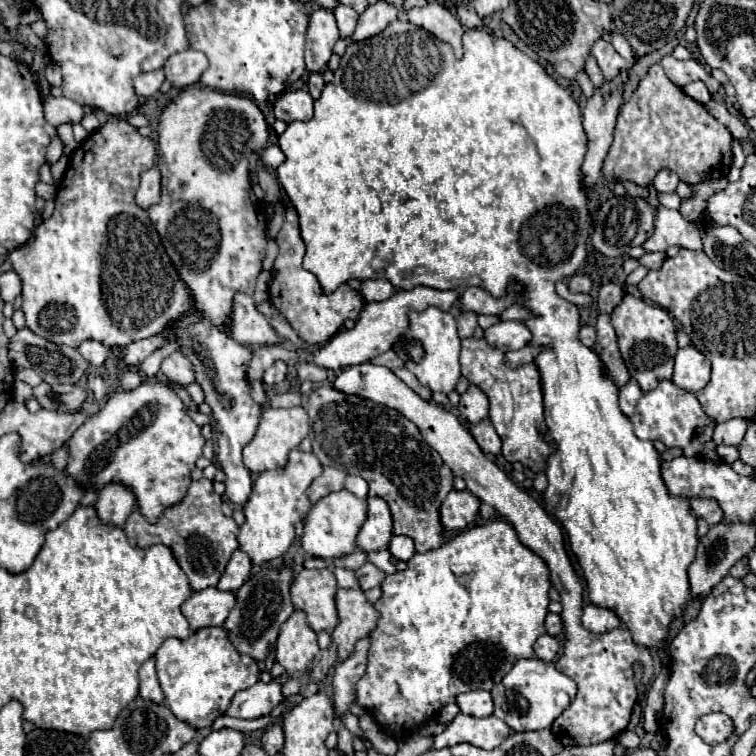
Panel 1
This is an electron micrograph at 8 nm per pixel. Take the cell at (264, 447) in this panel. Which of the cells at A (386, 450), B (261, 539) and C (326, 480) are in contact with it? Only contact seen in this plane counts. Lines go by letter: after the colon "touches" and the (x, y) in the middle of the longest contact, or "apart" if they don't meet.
A: touches (308, 419)
B: touches (278, 467)
C: apart

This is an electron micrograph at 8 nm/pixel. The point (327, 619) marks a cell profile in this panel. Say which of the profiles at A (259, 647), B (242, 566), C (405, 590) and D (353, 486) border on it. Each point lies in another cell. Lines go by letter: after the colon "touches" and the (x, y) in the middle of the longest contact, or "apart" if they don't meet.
A: touches (289, 594)
B: apart
C: apart
D: apart

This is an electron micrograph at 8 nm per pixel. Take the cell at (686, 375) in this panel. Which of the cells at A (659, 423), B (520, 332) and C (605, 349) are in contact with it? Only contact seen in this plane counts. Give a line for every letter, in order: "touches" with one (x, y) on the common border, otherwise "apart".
A: touches (682, 387)
B: apart
C: apart

